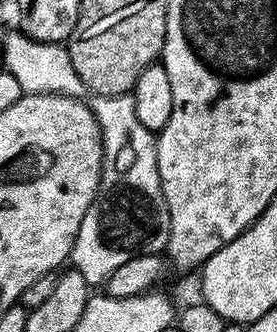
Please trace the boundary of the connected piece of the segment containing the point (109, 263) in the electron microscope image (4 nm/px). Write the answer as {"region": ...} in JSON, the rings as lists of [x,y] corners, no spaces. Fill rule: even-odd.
{"region":[[[121,94],[115,98],[95,97],[92,102],[94,118],[102,130],[102,183],[98,186],[98,195],[88,208],[84,220],[80,224],[80,232],[74,241],[72,251],[72,266],[91,284],[105,283],[109,276],[120,264],[132,260],[137,254],[161,255],[168,244],[170,235],[170,217],[166,201],[162,195],[162,185],[158,175],[158,148],[155,135],[136,117],[134,100],[130,94]]]}

